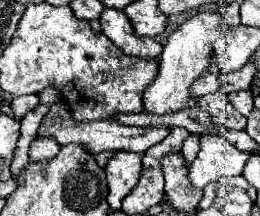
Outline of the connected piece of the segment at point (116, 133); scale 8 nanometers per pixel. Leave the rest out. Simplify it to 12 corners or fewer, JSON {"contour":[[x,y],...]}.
{"contour":[[57,102],[39,134],[59,144],[145,152],[169,134],[169,126],[125,126],[113,120],[69,122]]}

